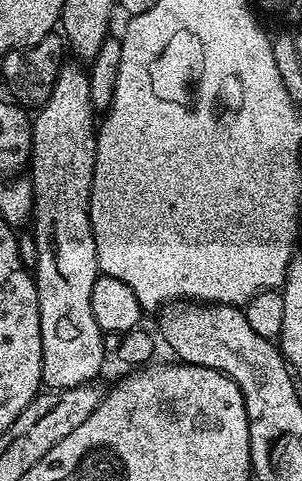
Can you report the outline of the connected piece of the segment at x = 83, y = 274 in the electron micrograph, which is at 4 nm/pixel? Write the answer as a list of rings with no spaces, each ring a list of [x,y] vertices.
[[[62,65],[47,104],[43,104],[36,111],[37,118],[35,114],[32,119],[33,152],[27,167],[28,173],[33,173],[31,233],[38,253],[35,281],[39,296],[39,328],[43,340],[41,381],[50,390],[66,390],[92,383],[107,357],[103,331],[99,324],[95,324],[95,312],[91,312],[91,288],[99,277],[99,271],[95,236],[89,219],[89,193],[93,187],[99,126],[96,121],[93,123],[95,111],[91,104],[88,73],[69,65]]]

